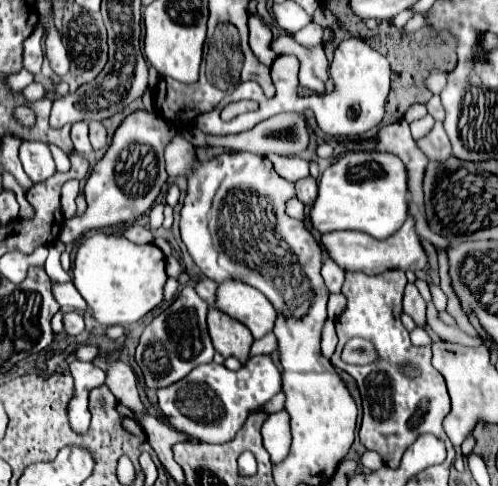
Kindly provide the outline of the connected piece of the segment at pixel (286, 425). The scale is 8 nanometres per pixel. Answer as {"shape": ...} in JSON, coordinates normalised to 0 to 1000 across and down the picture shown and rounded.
{"shape":[[[564,842],[544,850],[524,883],[524,895],[528,916],[544,936],[544,953],[556,957],[560,949],[572,949],[584,920],[584,862],[576,858],[576,846]]]}

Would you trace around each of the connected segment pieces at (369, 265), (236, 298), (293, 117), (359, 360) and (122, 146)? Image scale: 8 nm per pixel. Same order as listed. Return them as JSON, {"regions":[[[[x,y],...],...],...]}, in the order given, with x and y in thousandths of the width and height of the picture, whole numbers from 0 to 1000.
{"regions":[[[[817,447],[813,463],[777,492],[753,492],[725,475],[669,475],[669,479],[653,479],[645,488],[645,500],[657,512],[661,529],[673,533],[673,541],[681,541],[693,558],[729,558],[753,566],[777,553],[845,558],[857,545],[857,521],[833,475],[833,447]]],[[[448,578],[436,595],[436,636],[456,644],[460,652],[484,660],[508,685],[508,698],[524,698],[528,689],[544,685],[552,673],[552,636],[536,619],[536,611],[492,586],[484,578]]],[[[560,233],[500,270],[464,278],[468,311],[500,311],[520,323],[556,315],[588,323],[620,298],[620,265],[608,233]]],[[[705,698],[693,718],[689,718],[689,743],[693,747],[717,747],[717,751],[733,751],[753,743],[753,718],[741,702],[733,698]]],[[[271,228],[263,233],[231,270],[227,294],[215,307],[211,323],[187,344],[175,377],[171,377],[171,409],[175,438],[131,453],[118,494],[131,502],[157,496],[175,475],[207,471],[239,459],[263,459],[295,438],[311,409],[323,397],[323,385],[335,377],[331,323],[327,307],[351,282],[351,265],[343,253],[327,249],[315,233]]]]}

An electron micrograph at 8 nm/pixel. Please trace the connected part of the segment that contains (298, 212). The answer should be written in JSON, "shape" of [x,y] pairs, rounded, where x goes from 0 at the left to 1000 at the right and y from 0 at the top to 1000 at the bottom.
{"shape":[[[596,405],[584,409],[584,414],[576,414],[576,438],[580,438],[584,447],[592,447],[592,451],[612,455],[612,426],[604,422],[604,414],[600,414]]]}

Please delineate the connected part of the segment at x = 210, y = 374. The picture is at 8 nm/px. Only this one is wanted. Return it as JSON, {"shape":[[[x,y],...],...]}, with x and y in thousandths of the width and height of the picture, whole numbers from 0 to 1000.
{"shape":[[[540,730],[504,735],[480,763],[464,763],[452,751],[416,747],[392,755],[367,784],[315,805],[319,842],[351,879],[408,912],[456,912],[488,879],[488,866],[520,842],[552,809],[564,805],[564,763],[552,755]]]}

